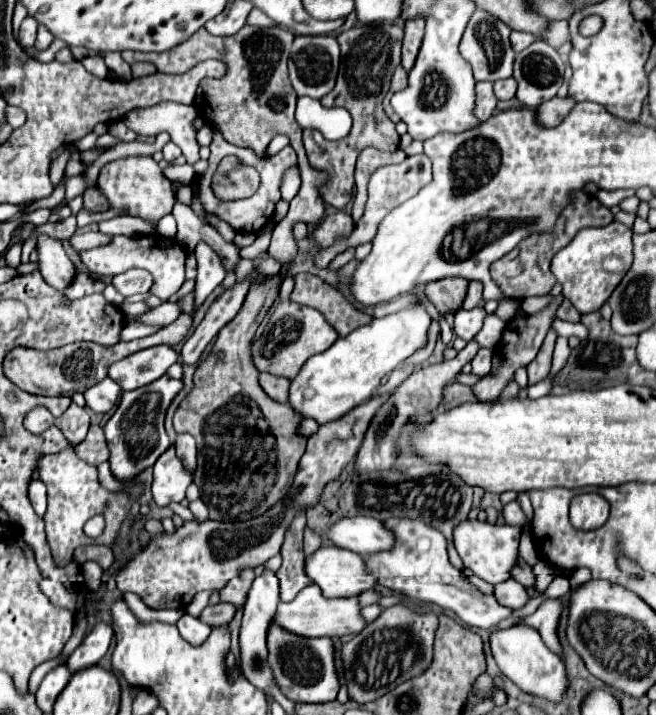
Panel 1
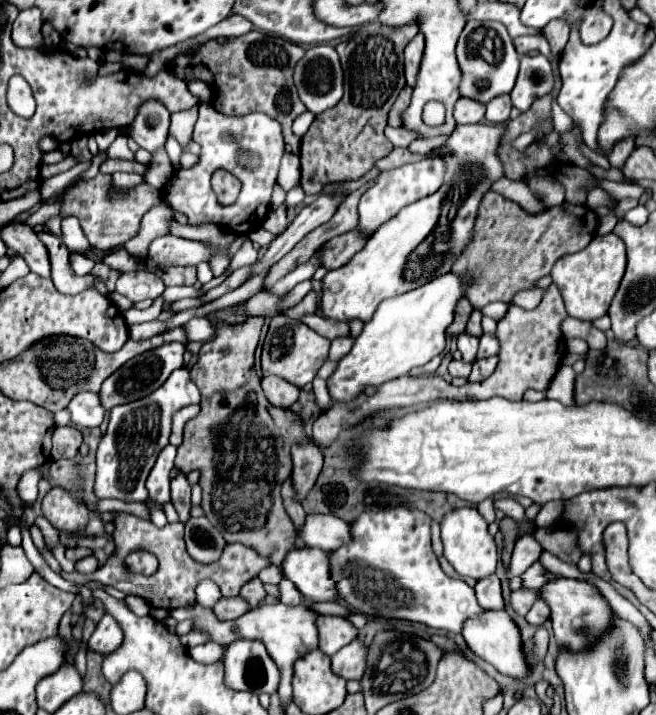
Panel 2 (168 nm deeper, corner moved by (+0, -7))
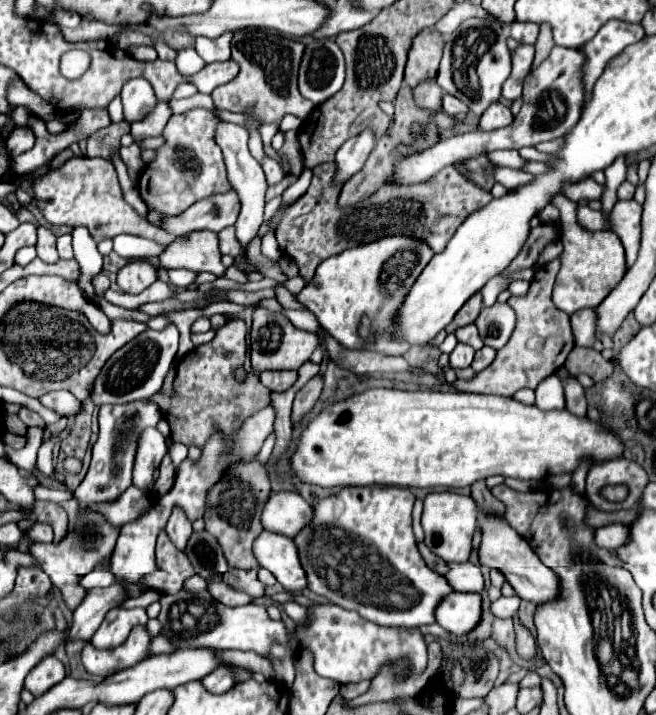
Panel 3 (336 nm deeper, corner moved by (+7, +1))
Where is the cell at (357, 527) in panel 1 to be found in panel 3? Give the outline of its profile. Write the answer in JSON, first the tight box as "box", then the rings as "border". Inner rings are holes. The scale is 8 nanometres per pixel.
{"box":[262,492,312,536],"border":[[[272,492],[262,510],[264,530],[296,536],[312,518],[310,504],[296,492]]]}

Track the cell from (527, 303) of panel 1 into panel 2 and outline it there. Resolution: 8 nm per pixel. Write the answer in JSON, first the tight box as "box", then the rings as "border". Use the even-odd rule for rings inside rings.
{"box":[513,288,545,310],"border":[[[540,288],[523,290],[523,292],[519,292],[519,294],[513,298],[513,304],[515,304],[515,306],[521,306],[521,308],[525,308],[525,310],[533,310],[539,305],[544,293],[545,289]]]}

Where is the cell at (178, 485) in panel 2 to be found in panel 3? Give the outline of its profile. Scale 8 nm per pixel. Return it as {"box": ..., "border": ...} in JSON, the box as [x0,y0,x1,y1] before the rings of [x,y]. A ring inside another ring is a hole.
{"box":[166,508,192,550],"border":[[[174,508],[170,520],[168,520],[168,526],[166,526],[166,534],[168,538],[174,542],[174,546],[178,550],[184,550],[186,548],[186,542],[192,534],[192,524],[186,520],[184,512],[180,508]]]}

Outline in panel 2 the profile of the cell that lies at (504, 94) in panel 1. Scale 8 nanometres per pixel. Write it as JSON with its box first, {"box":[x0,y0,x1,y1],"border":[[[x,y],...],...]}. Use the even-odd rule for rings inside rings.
{"box":[485,94,511,124],"border":[[[505,94],[505,96],[497,96],[489,100],[485,118],[491,124],[505,124],[509,120],[509,112],[511,112],[511,98],[509,94]]]}

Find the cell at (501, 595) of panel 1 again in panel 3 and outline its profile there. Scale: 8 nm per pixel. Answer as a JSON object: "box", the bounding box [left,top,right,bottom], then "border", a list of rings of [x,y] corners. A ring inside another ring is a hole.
{"box":[444,562,484,592],"border":[[[466,562],[466,564],[448,564],[448,572],[444,578],[448,584],[458,592],[482,592],[484,578],[478,566]]]}

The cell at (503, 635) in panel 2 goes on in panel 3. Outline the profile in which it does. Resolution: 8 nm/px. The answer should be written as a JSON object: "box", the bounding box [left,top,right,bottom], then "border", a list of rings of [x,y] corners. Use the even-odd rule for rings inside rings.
{"box":[436,592,480,636],"border":[[[450,592],[438,604],[436,622],[456,636],[470,632],[480,622],[480,594]]]}

